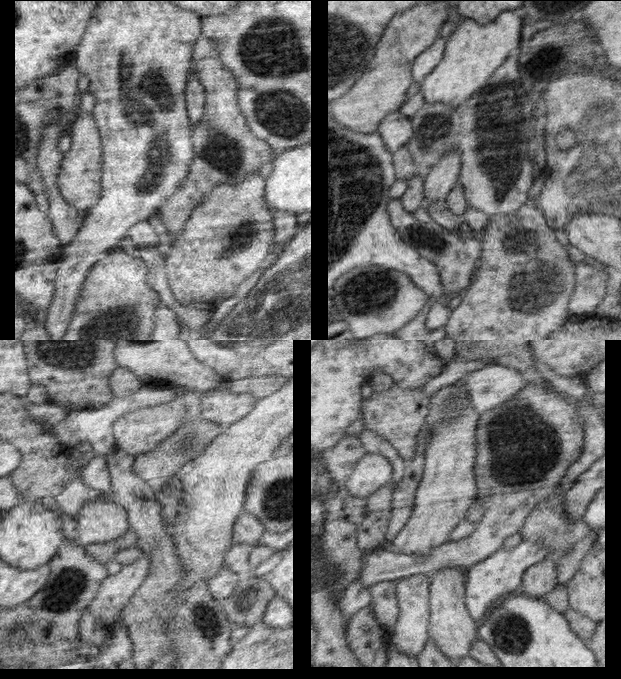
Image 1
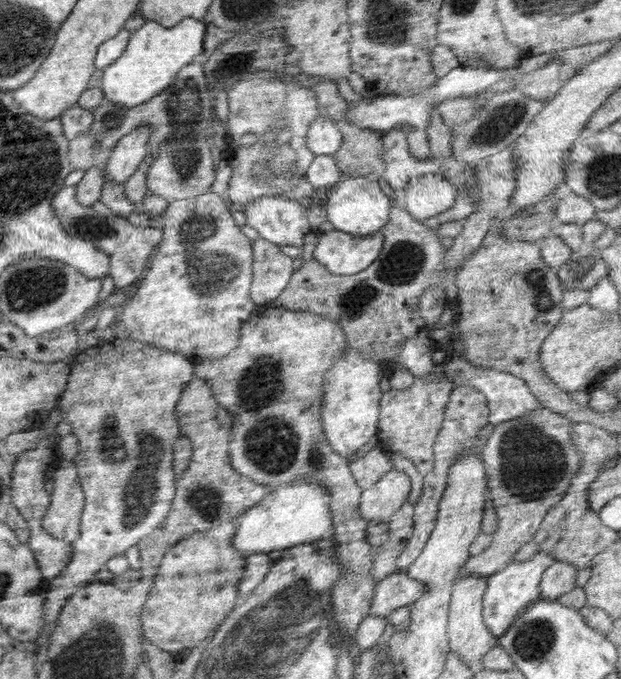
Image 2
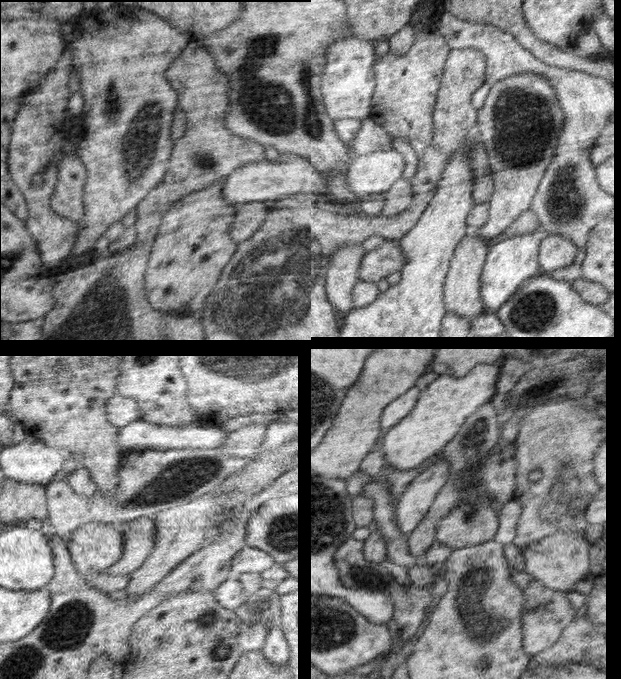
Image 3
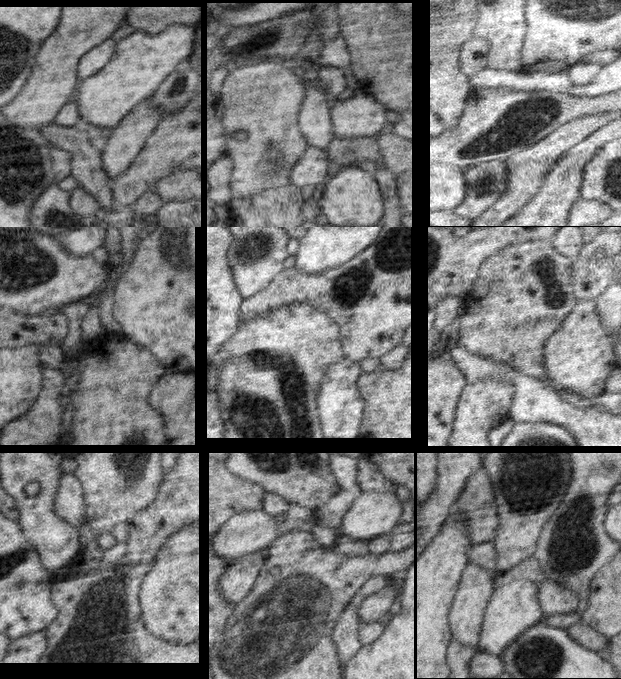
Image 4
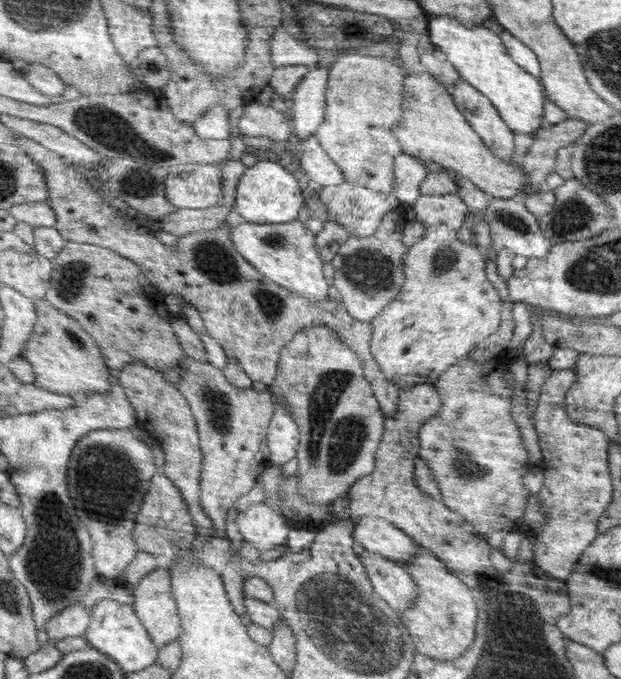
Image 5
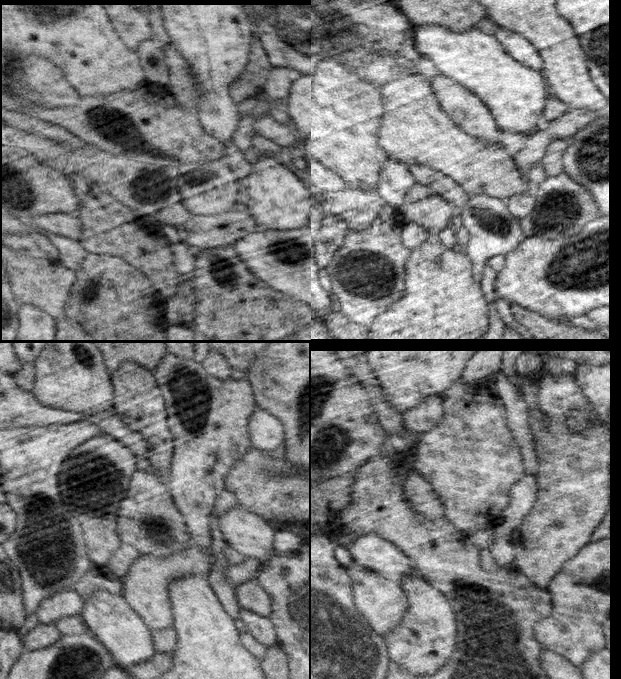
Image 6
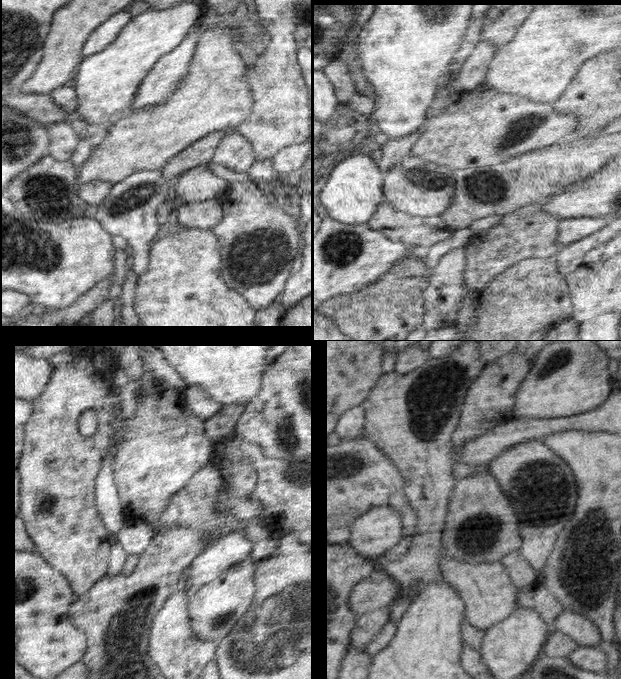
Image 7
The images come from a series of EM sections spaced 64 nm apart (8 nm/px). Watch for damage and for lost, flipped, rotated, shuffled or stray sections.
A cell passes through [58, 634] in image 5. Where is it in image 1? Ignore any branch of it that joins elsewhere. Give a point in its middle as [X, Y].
[537, 582]

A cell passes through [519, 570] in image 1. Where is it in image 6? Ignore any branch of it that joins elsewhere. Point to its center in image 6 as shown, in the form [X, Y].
[107, 616]

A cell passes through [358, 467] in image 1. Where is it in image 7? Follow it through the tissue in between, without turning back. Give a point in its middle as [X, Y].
[378, 530]

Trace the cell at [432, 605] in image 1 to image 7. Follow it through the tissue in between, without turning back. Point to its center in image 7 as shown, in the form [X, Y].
[490, 596]

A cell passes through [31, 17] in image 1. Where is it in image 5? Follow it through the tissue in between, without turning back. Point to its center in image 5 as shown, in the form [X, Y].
[601, 380]

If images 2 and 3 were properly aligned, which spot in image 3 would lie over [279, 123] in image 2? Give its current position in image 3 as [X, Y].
[568, 456]

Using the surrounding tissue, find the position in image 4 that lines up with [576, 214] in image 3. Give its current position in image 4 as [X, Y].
[582, 557]

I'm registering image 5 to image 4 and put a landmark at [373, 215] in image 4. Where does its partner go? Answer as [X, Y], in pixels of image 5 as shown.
[244, 212]

